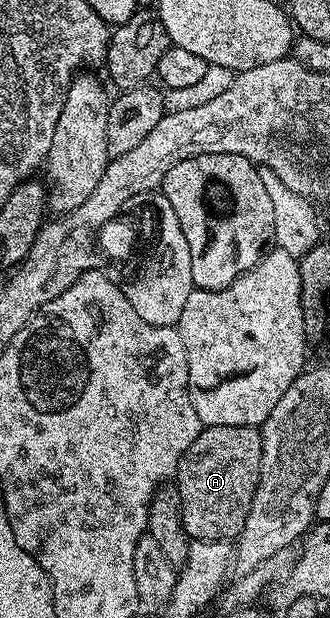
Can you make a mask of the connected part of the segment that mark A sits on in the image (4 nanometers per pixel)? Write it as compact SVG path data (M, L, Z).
M208 426L196 436L188 452L178 462L176 485L182 501L182 527L187 536L196 542L233 543L248 520L252 496L260 476L262 459L262 431L256 426Z

